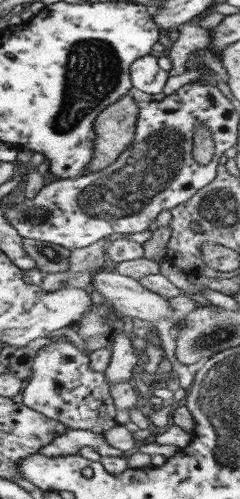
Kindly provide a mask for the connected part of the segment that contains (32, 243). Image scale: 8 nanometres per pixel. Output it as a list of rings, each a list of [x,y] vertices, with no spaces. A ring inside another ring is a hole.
[[[24,237],[25,249],[35,258],[38,266],[49,273],[68,272],[72,270],[71,258],[74,250],[51,244],[40,239]]]

